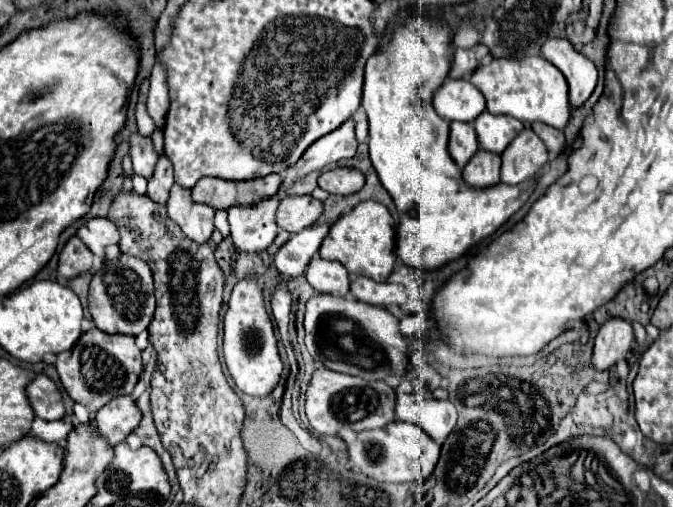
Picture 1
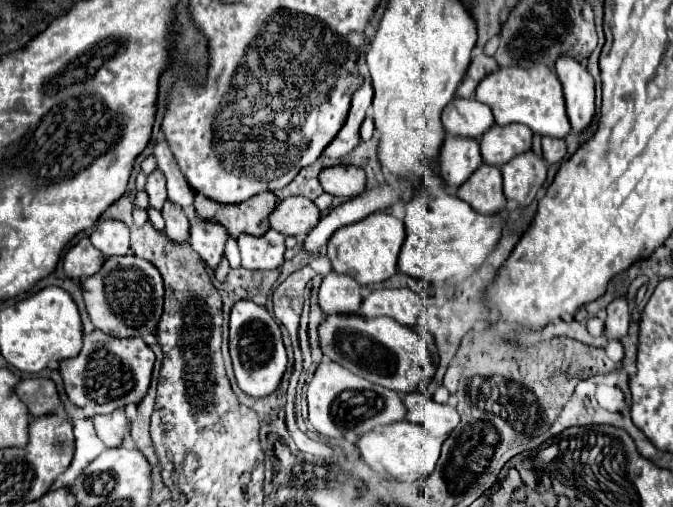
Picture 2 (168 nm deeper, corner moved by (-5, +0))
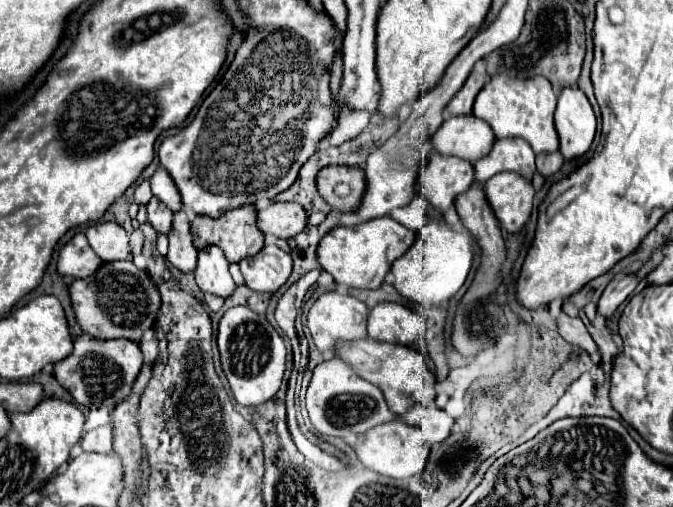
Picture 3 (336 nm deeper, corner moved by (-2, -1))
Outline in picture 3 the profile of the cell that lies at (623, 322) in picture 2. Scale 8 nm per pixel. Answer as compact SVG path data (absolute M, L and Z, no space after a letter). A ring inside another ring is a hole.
M626 276L622 280L612 280L606 286L606 290L604 290L604 294L598 302L598 314L604 316L604 318L612 318L614 312L618 310L618 306L634 292L636 284L638 284L636 276Z

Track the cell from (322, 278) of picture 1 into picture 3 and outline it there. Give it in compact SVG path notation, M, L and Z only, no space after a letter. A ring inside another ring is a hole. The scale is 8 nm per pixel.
M330 290L318 296L318 300L312 304L308 312L308 328L314 338L314 344L318 346L320 352L334 350L336 340L356 340L366 336L366 318L368 318L368 308L362 300L354 298L352 294L344 290Z

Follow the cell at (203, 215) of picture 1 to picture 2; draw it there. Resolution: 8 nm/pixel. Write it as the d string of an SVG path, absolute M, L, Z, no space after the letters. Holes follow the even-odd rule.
M191 217L191 237L189 245L201 255L205 265L211 271L217 271L227 243L227 231L221 229L217 223L203 223Z

